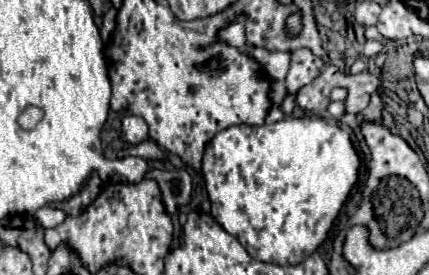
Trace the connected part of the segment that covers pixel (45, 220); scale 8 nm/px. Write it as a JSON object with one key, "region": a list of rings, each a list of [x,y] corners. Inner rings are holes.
{"region":[[[45,207],[45,209],[39,209],[35,213],[35,219],[41,227],[57,227],[65,221],[65,213],[61,209],[53,209],[53,207]]]}

